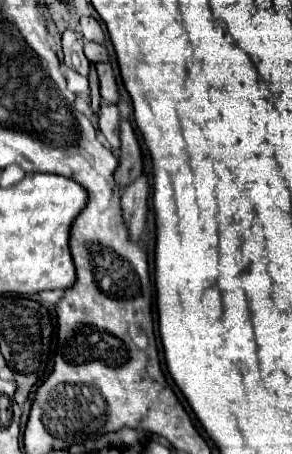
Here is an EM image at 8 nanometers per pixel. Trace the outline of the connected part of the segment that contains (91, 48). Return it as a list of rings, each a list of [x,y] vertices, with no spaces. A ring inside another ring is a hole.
[[[85,42],[85,56],[89,58],[89,62],[95,62],[95,64],[109,60],[105,46],[95,44],[95,42]]]

